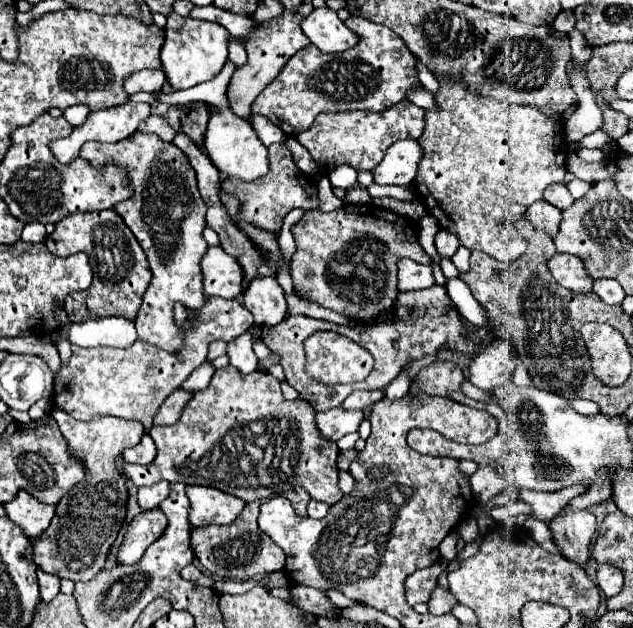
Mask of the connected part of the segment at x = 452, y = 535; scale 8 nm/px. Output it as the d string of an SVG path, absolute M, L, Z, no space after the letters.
M450 531L444 537L444 541L440 543L440 555L452 561L456 557L456 543L458 543L458 533L456 531Z

